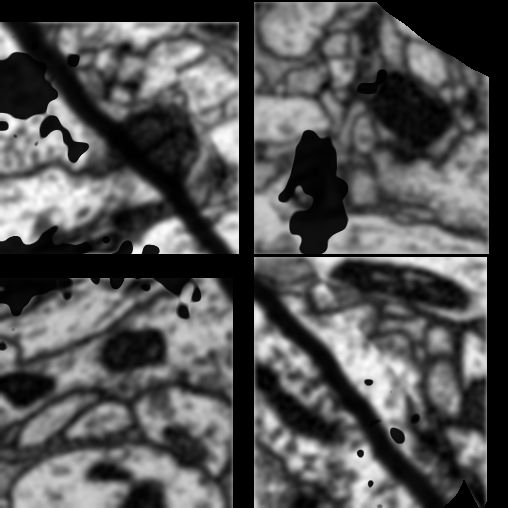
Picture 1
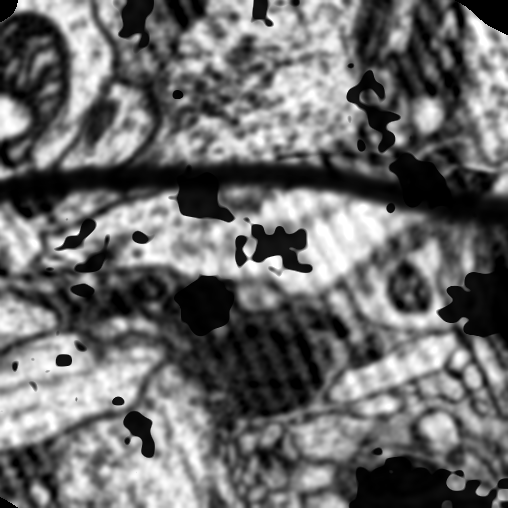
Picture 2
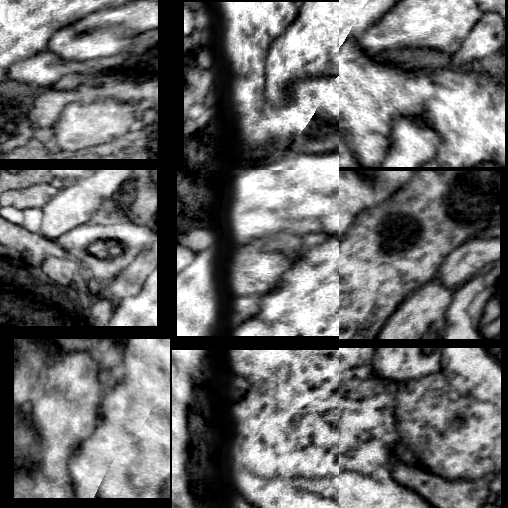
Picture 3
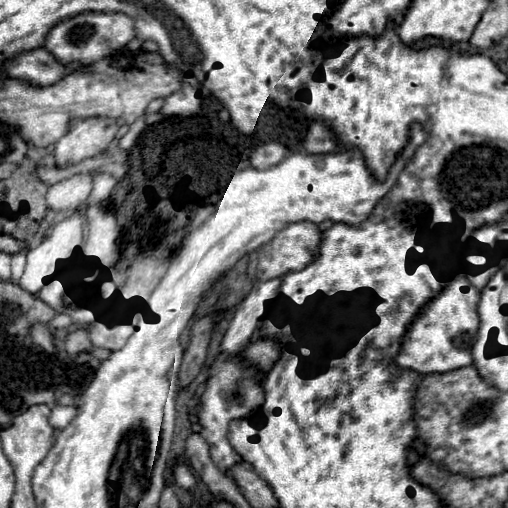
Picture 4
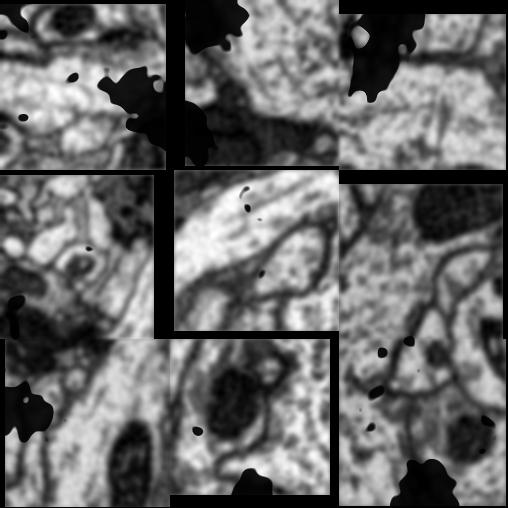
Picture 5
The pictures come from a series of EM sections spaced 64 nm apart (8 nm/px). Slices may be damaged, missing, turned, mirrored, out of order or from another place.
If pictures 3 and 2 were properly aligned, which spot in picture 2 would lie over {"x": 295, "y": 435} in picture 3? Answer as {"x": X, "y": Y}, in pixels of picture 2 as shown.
{"x": 280, "y": 88}

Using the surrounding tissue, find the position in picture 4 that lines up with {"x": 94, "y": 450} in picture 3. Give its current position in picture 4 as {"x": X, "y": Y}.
{"x": 50, "y": 473}

